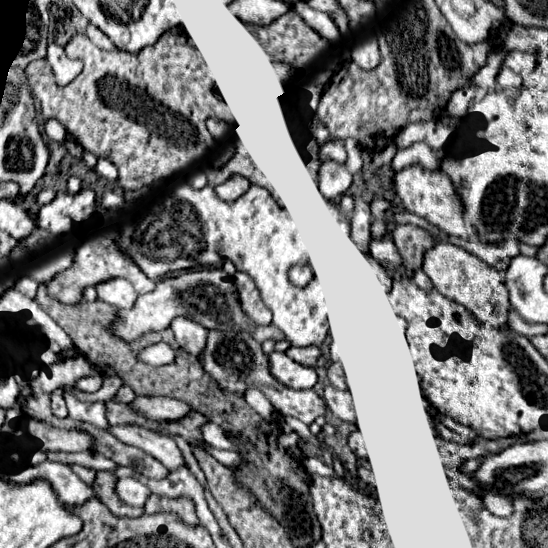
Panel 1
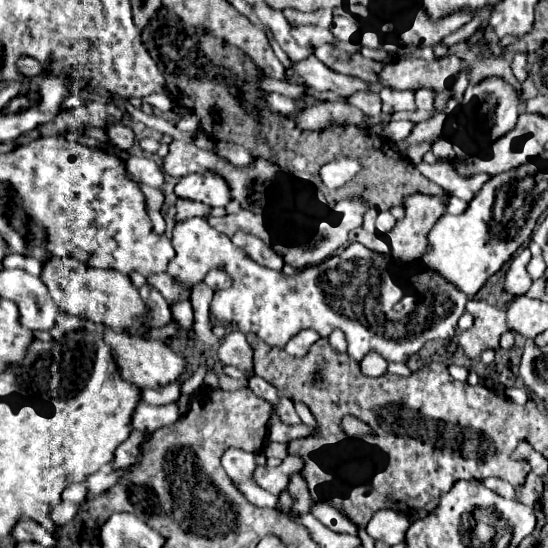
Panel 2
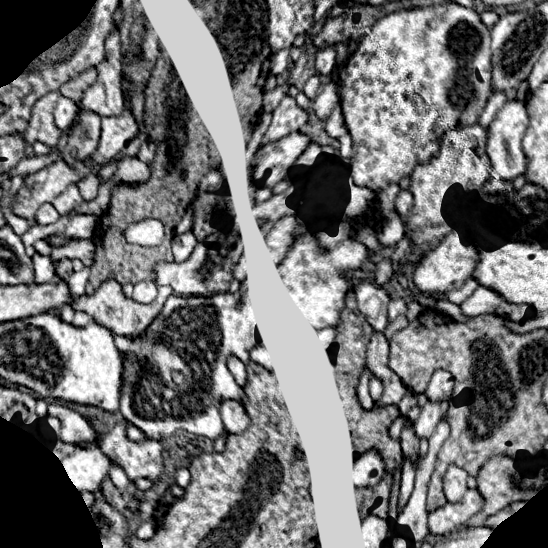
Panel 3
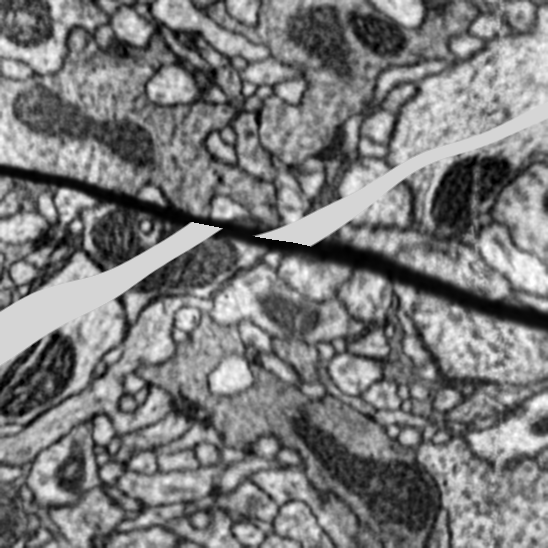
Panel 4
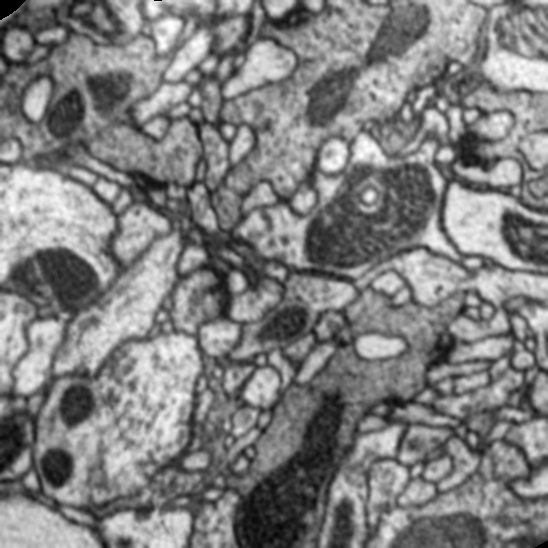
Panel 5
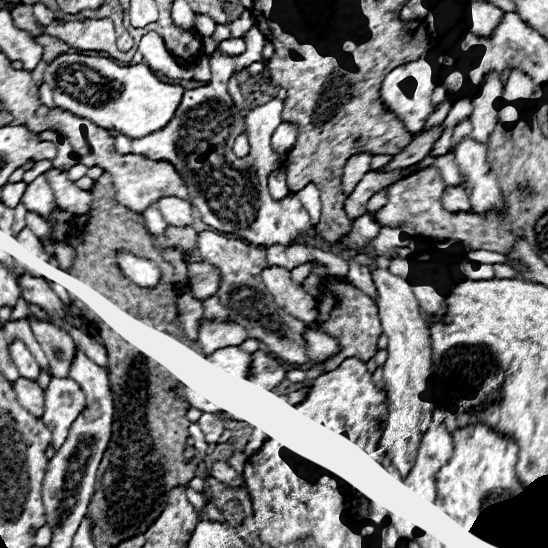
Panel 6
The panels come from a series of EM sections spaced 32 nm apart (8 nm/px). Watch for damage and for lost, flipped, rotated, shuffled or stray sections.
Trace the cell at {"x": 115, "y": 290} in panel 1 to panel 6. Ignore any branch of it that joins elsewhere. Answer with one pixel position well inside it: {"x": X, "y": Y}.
{"x": 177, "y": 213}

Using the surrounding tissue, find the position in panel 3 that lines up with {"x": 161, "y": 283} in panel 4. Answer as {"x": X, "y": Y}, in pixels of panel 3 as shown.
{"x": 151, "y": 338}

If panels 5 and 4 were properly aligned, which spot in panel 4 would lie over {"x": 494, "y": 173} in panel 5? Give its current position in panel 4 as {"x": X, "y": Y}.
{"x": 37, "y": 268}

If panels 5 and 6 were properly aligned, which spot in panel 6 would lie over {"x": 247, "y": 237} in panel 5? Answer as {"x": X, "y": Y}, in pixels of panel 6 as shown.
{"x": 307, "y": 239}

